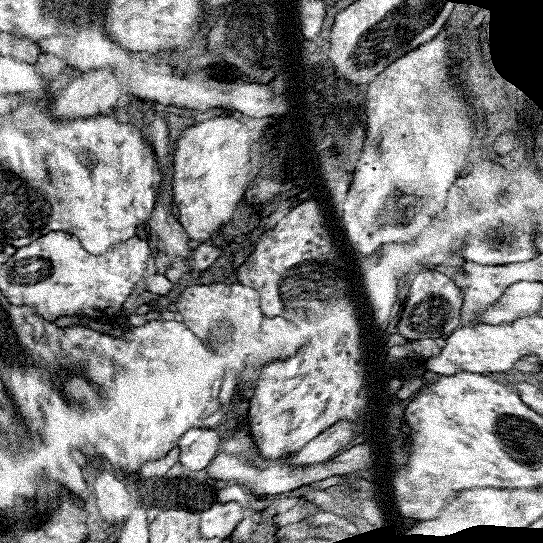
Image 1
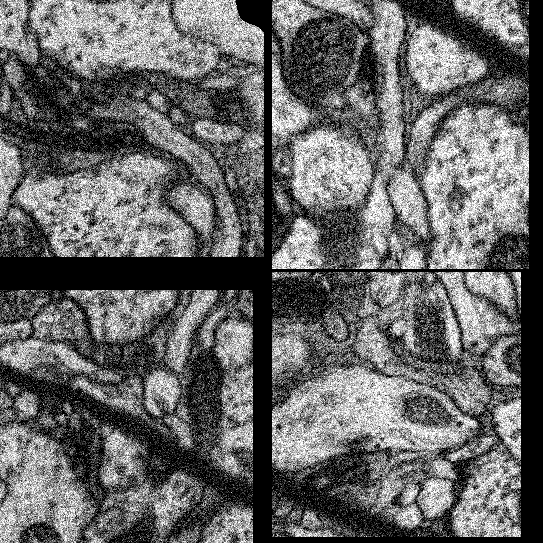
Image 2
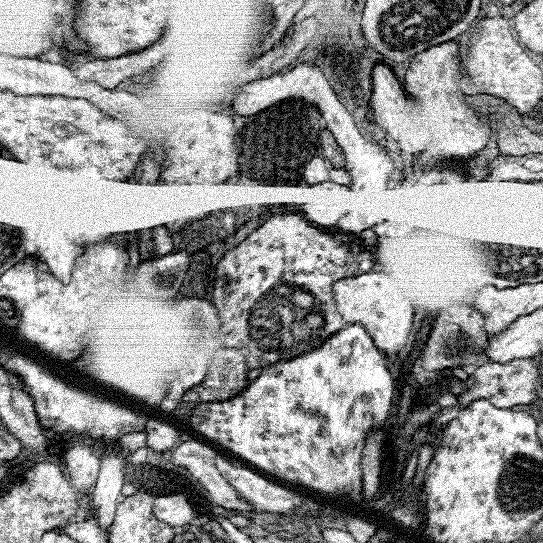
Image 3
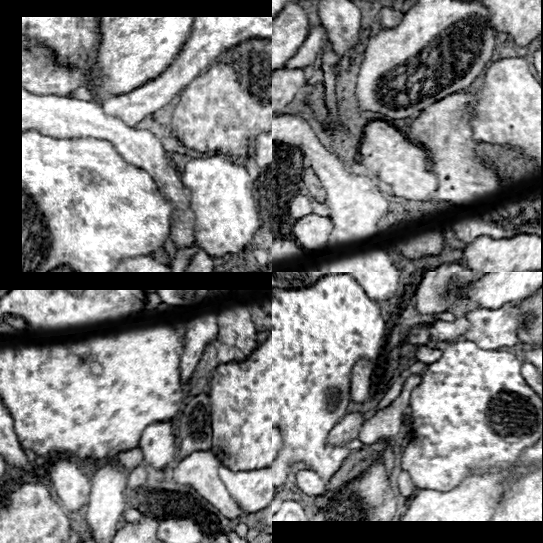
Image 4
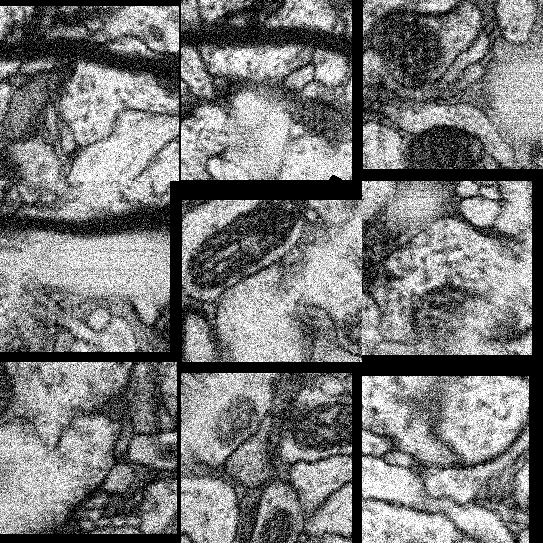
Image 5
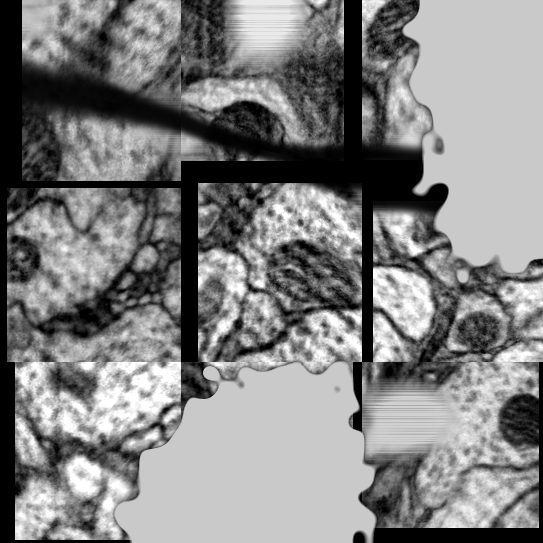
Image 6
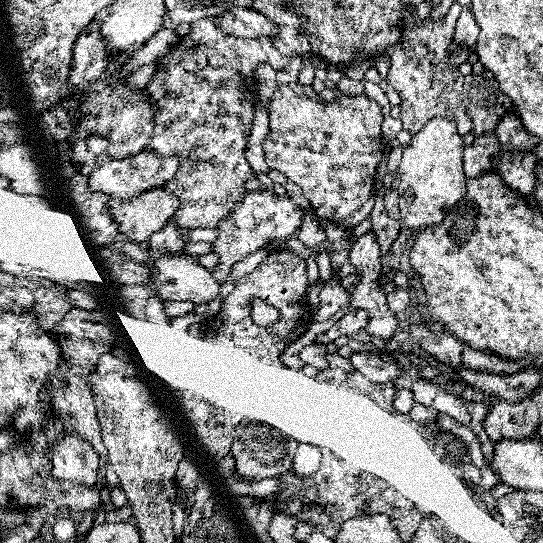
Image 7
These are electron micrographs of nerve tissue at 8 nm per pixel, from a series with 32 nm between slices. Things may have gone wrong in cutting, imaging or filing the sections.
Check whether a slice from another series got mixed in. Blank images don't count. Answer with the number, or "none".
7

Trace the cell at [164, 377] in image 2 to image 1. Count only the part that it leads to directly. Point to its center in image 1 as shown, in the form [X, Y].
[200, 448]

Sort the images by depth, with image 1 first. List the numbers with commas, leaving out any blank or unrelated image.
1, 2, 6, 5, 3, 4

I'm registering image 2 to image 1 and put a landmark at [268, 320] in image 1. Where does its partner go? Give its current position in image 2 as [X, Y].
[36, 332]

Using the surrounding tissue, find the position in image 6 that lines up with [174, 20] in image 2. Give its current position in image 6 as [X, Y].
[473, 467]

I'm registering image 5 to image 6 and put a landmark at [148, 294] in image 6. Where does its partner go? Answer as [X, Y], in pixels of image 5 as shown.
[123, 515]

